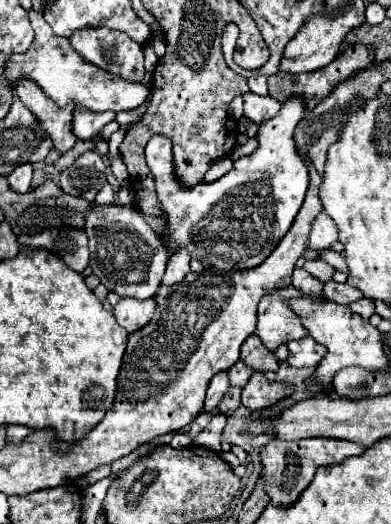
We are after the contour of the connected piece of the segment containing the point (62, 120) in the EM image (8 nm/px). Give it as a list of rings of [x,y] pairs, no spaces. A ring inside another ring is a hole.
[[[30,80],[18,82],[16,96],[18,100],[22,100],[22,104],[34,114],[34,118],[46,130],[48,138],[52,140],[52,150],[56,150],[58,154],[66,154],[76,142],[76,136],[72,134],[74,104],[66,108],[54,106],[54,102],[46,98],[44,92]]]

